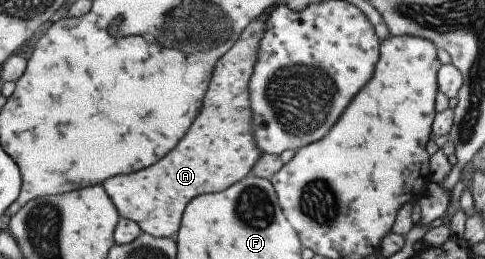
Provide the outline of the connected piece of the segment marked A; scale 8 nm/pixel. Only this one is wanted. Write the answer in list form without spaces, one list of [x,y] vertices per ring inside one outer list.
[[[252,20],[244,27],[234,45],[223,56],[220,56],[214,65],[206,93],[202,98],[200,113],[196,115],[184,137],[168,153],[165,153],[164,157],[144,169],[112,176],[101,183],[120,218],[134,221],[140,227],[141,232],[155,238],[174,238],[178,231],[181,213],[188,201],[200,194],[222,191],[250,173],[251,167],[256,163],[261,152],[252,137],[248,80],[252,75],[262,35],[264,35],[264,22]]]

